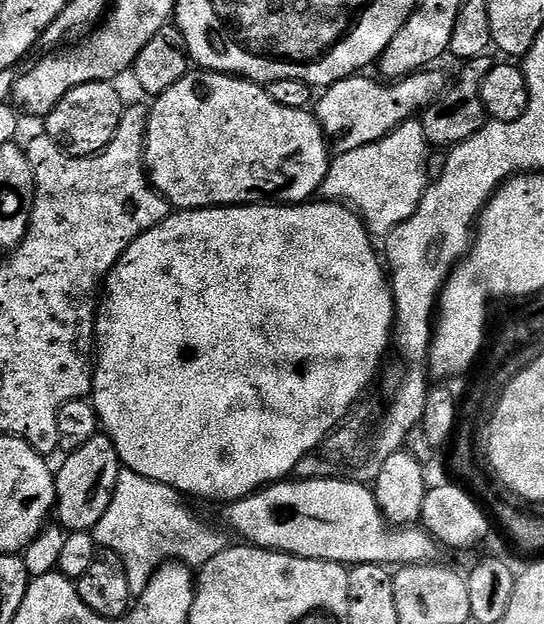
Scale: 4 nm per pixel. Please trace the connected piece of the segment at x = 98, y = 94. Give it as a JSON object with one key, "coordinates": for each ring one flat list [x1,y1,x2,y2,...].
{"coordinates":[[113,82,83,83,82,86,74,87,50,111,43,122,43,132,59,149,69,153,71,157,92,157,96,153,101,153,114,139,118,123,122,123,125,108]]}

